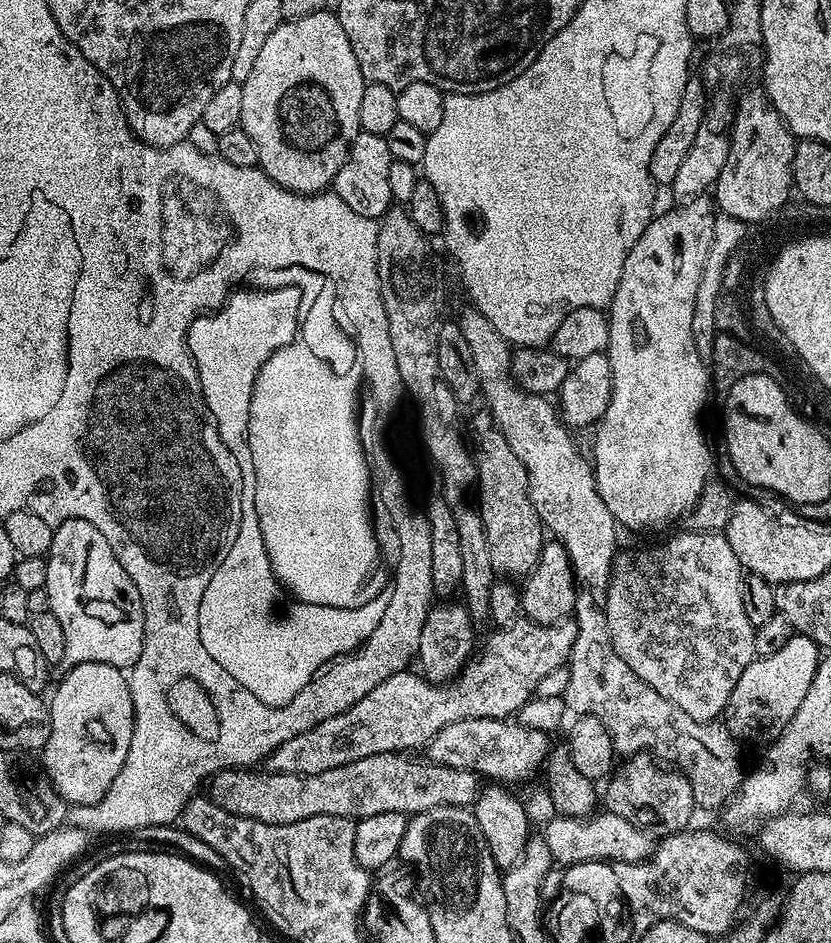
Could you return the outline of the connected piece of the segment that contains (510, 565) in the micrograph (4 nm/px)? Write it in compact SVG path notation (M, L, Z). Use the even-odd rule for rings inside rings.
M481 410L472 422L470 420L470 453L477 466L478 503L495 571L508 578L527 577L540 562L546 529L528 497L526 470L522 462L518 462L514 450L510 450L510 442L502 438L502 430L487 410Z

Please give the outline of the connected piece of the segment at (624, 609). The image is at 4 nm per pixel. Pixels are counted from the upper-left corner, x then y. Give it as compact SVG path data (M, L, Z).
M720 530L687 531L674 533L669 540L662 541L657 548L628 548L625 552L624 549L617 551L616 557L612 560L612 576L608 580L604 600L602 598L602 607L612 645L622 658L622 662L626 662L626 666L630 666L630 670L634 670L634 674L638 674L638 678L642 678L642 682L646 682L646 686L658 690L658 694L662 694L662 698L674 702L674 706L678 706L678 710L686 710L686 714L690 714L690 718L695 720L712 722L727 709L730 694L734 690L738 678L742 678L742 670L746 670L746 666L750 666L750 662L757 657L754 650L756 629L753 628L750 618L746 618L746 610L742 607L745 573L741 569L734 550L730 550L727 535Z

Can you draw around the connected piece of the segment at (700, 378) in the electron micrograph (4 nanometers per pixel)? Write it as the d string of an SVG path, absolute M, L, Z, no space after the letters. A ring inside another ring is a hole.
M704 194L676 207L680 208L660 212L646 226L622 266L621 280L606 312L610 326L606 355L612 371L612 393L606 414L595 425L596 441L590 456L598 494L602 494L606 510L620 526L649 524L656 528L678 519L683 512L691 513L712 468L712 452L700 429L700 415L710 397L710 368L705 357L698 354L691 327L695 294L706 266L706 234L711 233L717 213L713 201Z

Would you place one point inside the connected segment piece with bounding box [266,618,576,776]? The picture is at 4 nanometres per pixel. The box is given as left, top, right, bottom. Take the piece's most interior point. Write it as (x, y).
(405, 711)

